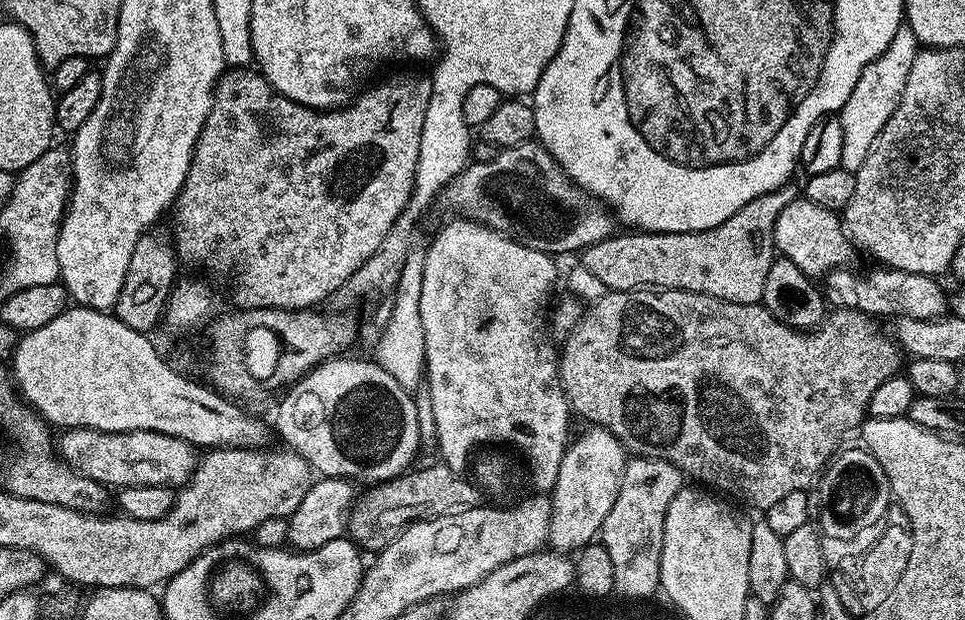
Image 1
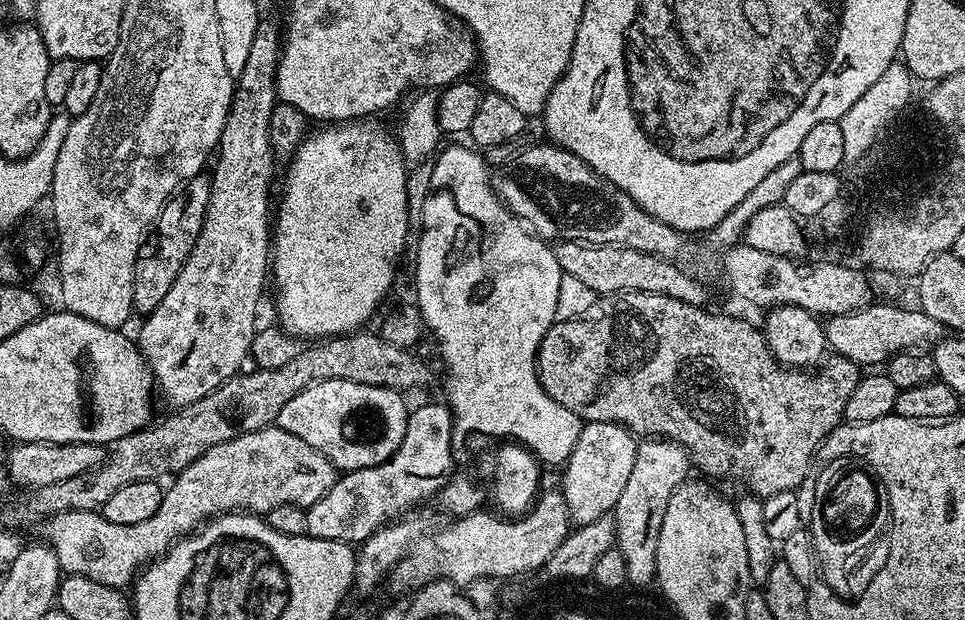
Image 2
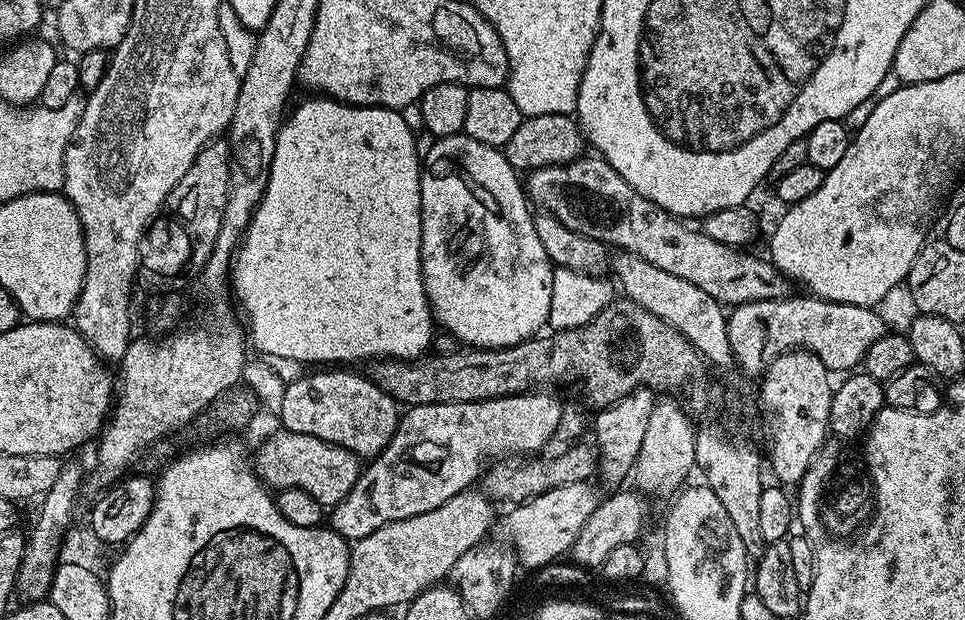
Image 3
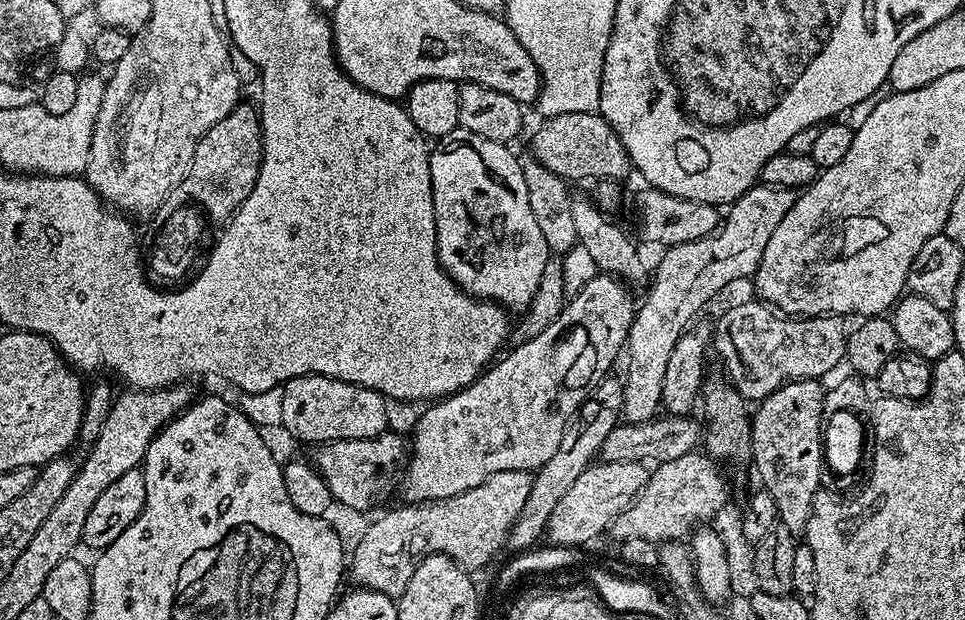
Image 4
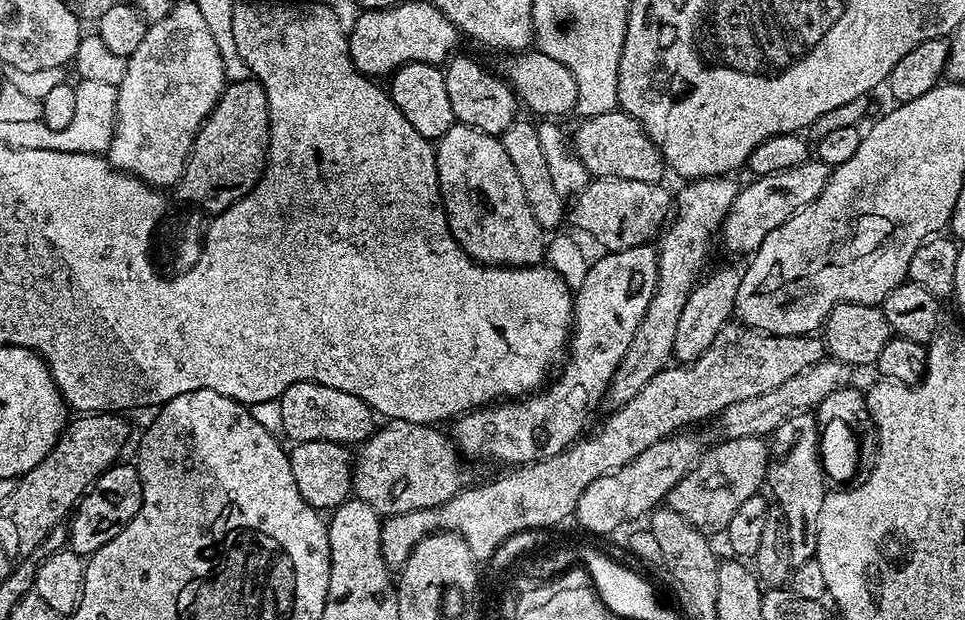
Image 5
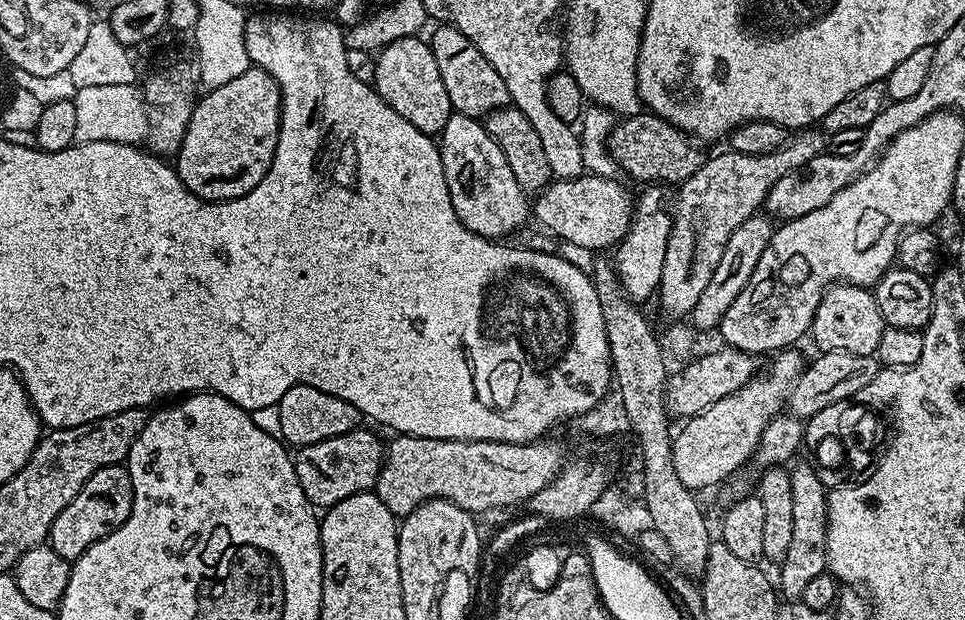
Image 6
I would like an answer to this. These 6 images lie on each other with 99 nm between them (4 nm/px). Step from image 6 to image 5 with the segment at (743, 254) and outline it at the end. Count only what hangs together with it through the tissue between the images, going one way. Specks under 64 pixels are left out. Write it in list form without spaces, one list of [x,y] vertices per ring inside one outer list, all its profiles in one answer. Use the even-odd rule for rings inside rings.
[[[732,264],[718,269],[717,272],[710,272],[695,285],[689,297],[686,298],[682,314],[679,315],[672,355],[682,364],[690,364],[703,352],[710,350],[710,342],[718,338],[718,330],[722,330],[722,326],[729,324],[736,311],[738,286],[742,286],[744,272],[736,269]]]

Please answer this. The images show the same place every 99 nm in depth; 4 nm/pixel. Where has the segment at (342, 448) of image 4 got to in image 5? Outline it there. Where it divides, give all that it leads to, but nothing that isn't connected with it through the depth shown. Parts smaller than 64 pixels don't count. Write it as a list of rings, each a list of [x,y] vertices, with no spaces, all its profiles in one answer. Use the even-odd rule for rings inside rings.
[[[388,420],[381,423],[377,427],[376,431],[359,445],[358,451],[354,456],[354,463],[352,466],[352,485],[351,491],[354,493],[355,499],[366,502],[366,506],[370,506],[375,510],[381,518],[387,518],[390,516],[397,516],[398,514],[406,514],[410,510],[426,510],[427,508],[437,508],[439,504],[444,504],[450,498],[457,496],[459,492],[464,491],[469,487],[470,480],[468,480],[468,468],[469,465],[462,459],[455,443],[447,435],[444,436],[440,433],[441,429],[436,426],[429,426],[426,424],[415,424],[414,422],[406,422],[405,420]]]

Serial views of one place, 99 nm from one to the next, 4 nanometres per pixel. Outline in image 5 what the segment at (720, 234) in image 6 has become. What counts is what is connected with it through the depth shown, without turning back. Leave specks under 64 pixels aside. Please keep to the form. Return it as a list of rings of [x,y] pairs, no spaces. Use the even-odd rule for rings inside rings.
[[[731,175],[703,176],[700,180],[687,181],[683,185],[685,188],[680,193],[675,193],[674,215],[658,240],[656,261],[659,276],[654,298],[651,299],[650,306],[635,331],[634,339],[630,342],[630,348],[626,350],[626,356],[609,384],[608,400],[611,400],[615,407],[620,407],[634,398],[634,395],[640,393],[643,386],[654,378],[654,374],[660,373],[669,365],[673,357],[674,335],[678,328],[679,315],[682,314],[686,298],[695,287],[698,277],[705,271],[708,243],[715,236],[717,239],[718,233],[723,229],[724,220],[728,217],[730,206],[734,206],[738,184],[732,179]]]

